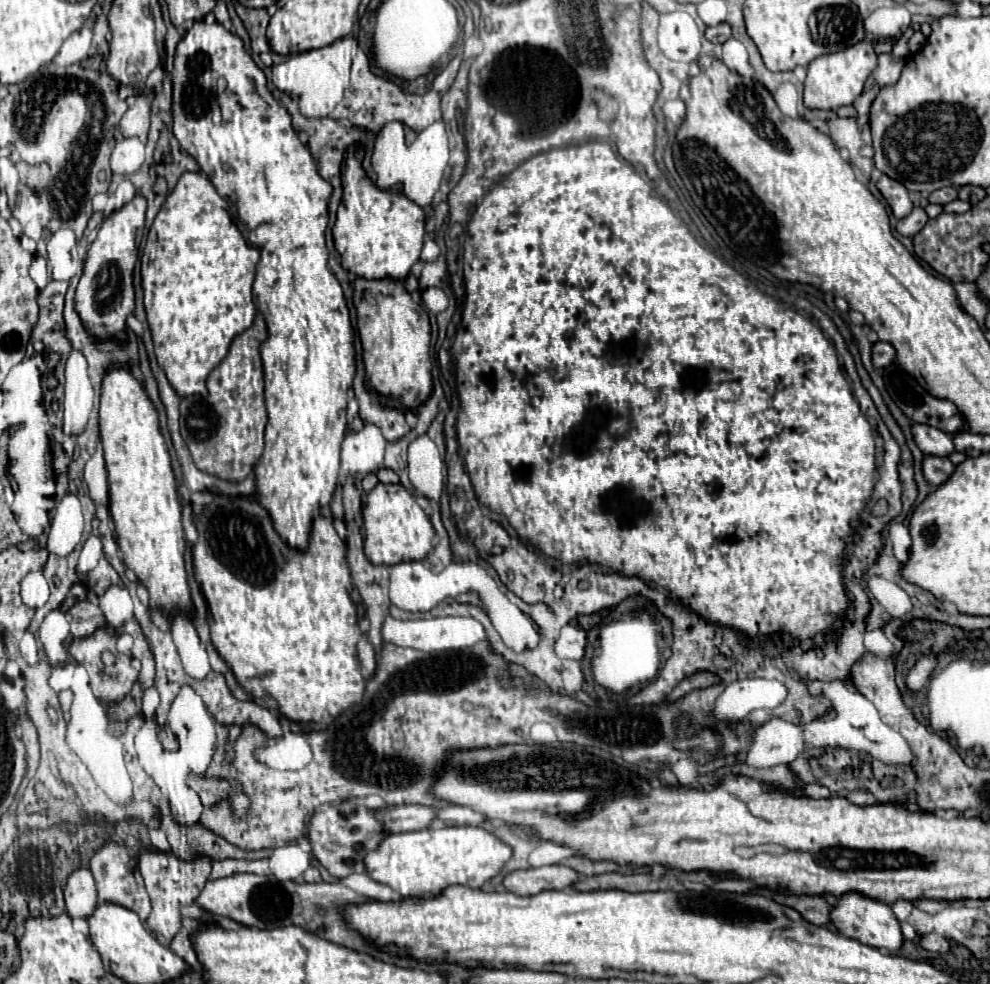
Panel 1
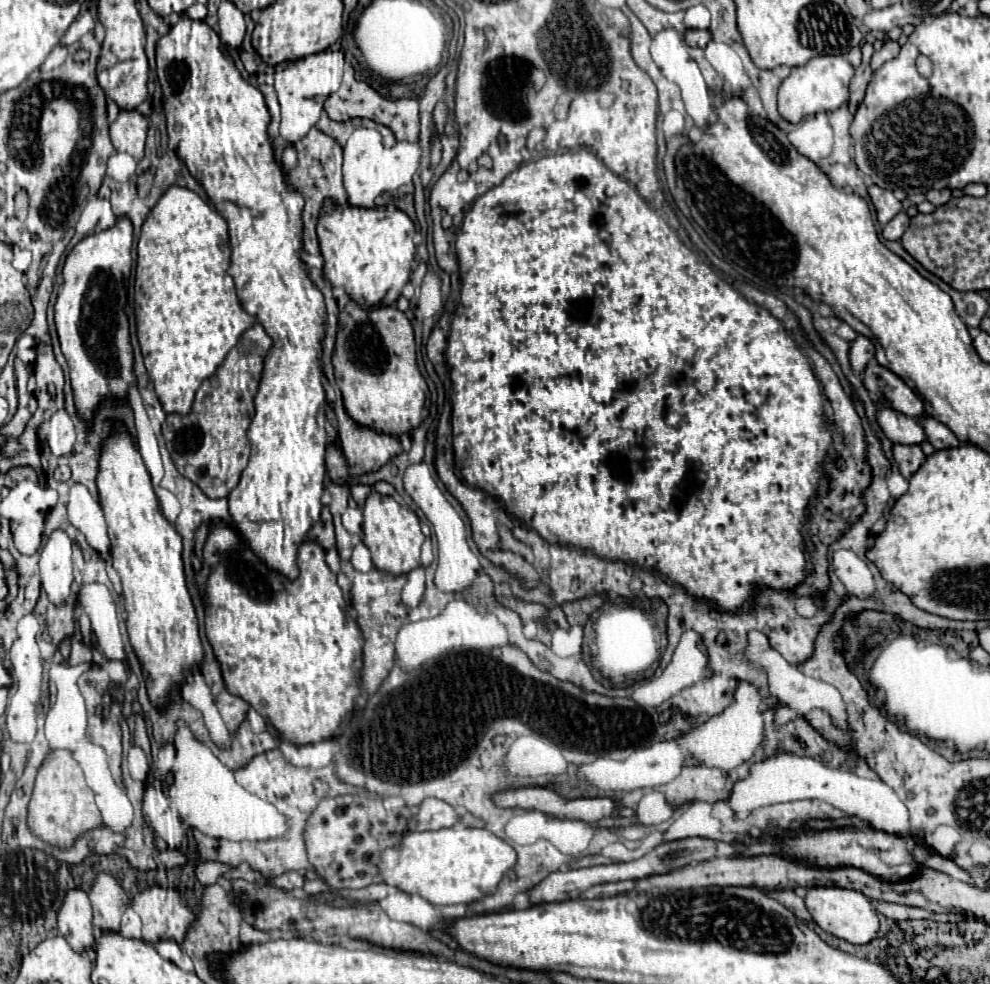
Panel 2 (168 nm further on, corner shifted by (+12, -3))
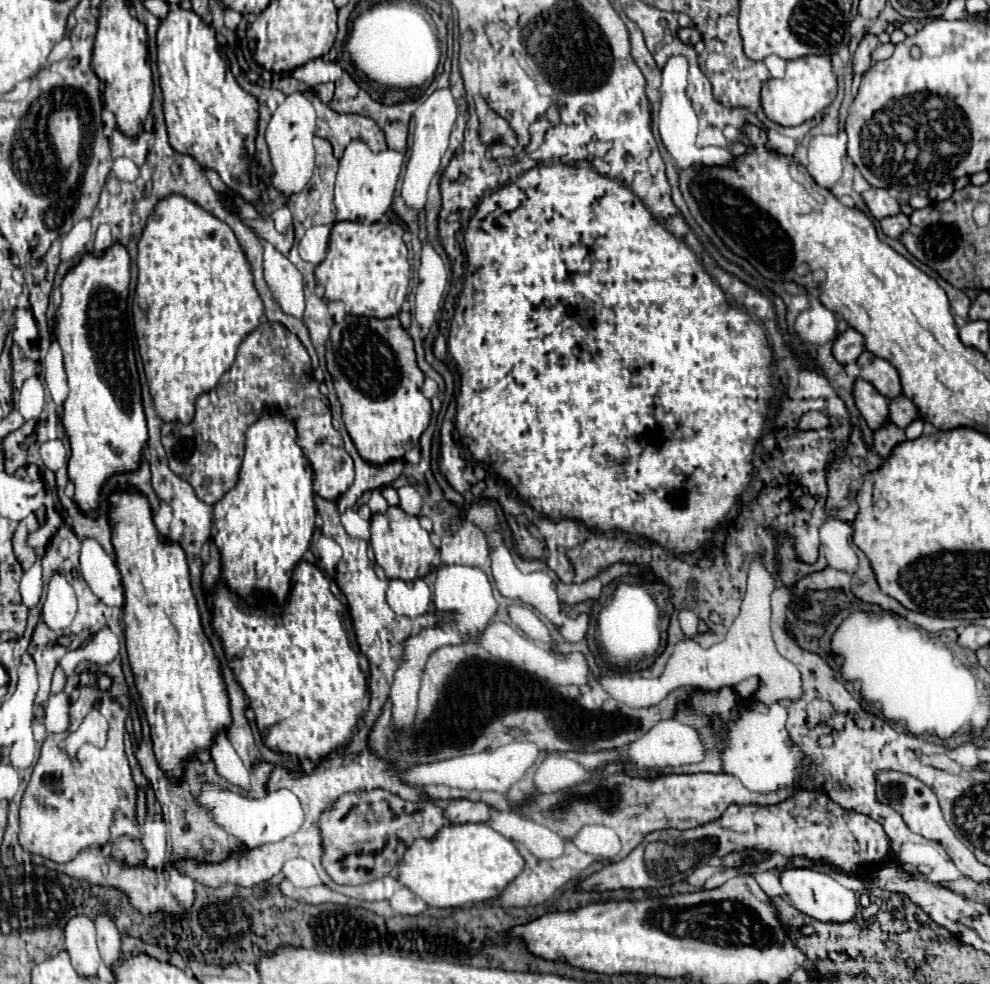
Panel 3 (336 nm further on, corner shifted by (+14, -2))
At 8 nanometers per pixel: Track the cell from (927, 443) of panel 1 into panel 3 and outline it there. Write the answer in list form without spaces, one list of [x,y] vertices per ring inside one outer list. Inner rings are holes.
[[[861,378],[855,380],[855,404],[871,430],[877,430],[881,428],[881,424],[891,422],[889,420],[889,400]]]

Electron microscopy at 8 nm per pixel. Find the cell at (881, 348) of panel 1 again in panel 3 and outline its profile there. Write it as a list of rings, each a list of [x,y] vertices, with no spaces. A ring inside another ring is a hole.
[[[847,328],[845,332],[841,332],[835,342],[833,342],[833,356],[841,362],[841,364],[851,364],[857,362],[857,356],[861,356],[861,352],[865,350],[865,340],[863,336],[853,330]]]

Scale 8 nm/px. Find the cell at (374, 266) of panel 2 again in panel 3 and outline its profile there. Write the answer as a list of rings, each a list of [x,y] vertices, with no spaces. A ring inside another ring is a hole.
[[[361,222],[333,224],[327,256],[315,268],[315,276],[325,288],[325,298],[345,302],[347,314],[373,318],[395,316],[407,296],[411,278],[409,252],[403,234],[405,230],[391,222],[389,226],[383,226],[381,222],[371,226]]]

